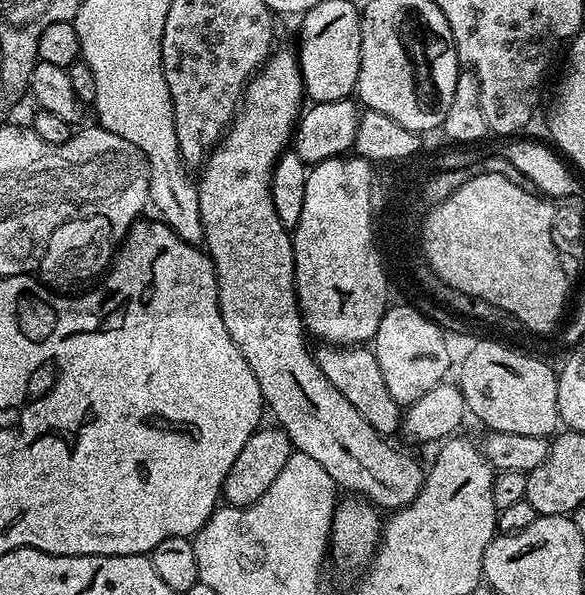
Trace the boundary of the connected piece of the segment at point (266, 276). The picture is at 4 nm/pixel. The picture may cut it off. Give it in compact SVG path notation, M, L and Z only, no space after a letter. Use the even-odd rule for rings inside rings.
M274 51L269 59L264 64L259 72L253 77L245 88L244 97L240 102L239 111L233 117L227 135L223 140L209 153L208 159L205 160L203 167L200 169L201 181L196 181L197 193L199 194L199 214L203 218L203 230L205 231L205 242L203 245L204 251L209 253L209 257L213 260L215 266L215 274L217 275L217 293L219 294L219 310L223 318L223 326L227 326L227 334L231 334L231 342L235 342L235 346L239 346L239 354L243 354L243 358L247 358L247 366L251 366L251 374L255 374L255 382L259 382L259 390L265 399L265 407L268 415L273 415L276 423L287 434L287 438L293 443L294 449L303 454L307 454L307 458L315 458L315 462L319 462L319 466L323 466L323 470L327 470L327 474L331 474L331 478L337 484L338 489L347 491L349 494L356 494L358 497L364 498L370 504L378 509L396 510L407 506L411 502L415 502L415 498L419 494L419 490L423 490L423 482L425 481L426 469L421 468L421 464L417 460L412 460L407 453L397 453L392 448L390 441L381 433L375 431L371 426L371 422L367 422L367 418L363 418L363 414L359 414L359 410L355 410L355 406L351 406L351 402L347 402L347 398L343 398L343 394L339 394L339 390L335 390L335 386L331 386L331 382L327 382L327 374L323 374L323 370L319 370L314 353L309 352L309 348L305 345L305 336L307 337L307 329L303 323L303 317L300 307L297 302L297 285L293 279L293 238L290 229L283 226L283 222L279 222L279 214L275 214L275 202L271 202L271 174L273 167L282 152L290 147L293 133L297 126L297 121L303 111L303 103L306 99L305 87L303 86L303 78L301 77L301 64L297 61L296 51L280 52Z

